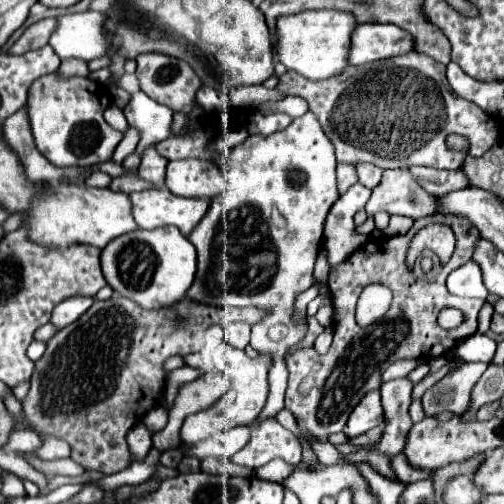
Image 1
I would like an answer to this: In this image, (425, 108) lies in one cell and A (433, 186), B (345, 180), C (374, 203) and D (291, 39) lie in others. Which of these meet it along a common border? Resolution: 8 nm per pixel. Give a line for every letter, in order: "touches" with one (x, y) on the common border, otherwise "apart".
A: touches (434, 167)
B: touches (345, 163)
C: touches (396, 168)
D: touches (316, 79)

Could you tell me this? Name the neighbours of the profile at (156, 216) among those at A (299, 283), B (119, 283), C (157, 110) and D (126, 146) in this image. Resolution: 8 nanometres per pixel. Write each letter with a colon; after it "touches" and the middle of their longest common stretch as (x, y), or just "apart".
A: touches (199, 221)
B: touches (165, 225)
C: apart
D: apart

